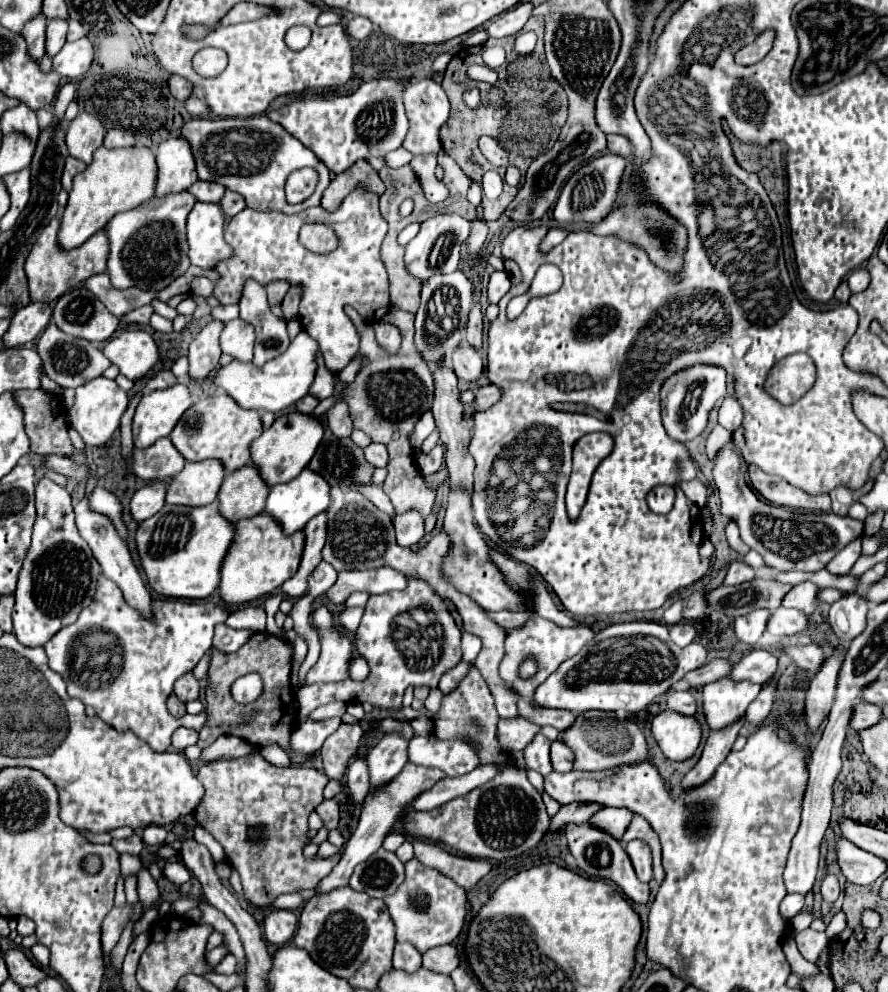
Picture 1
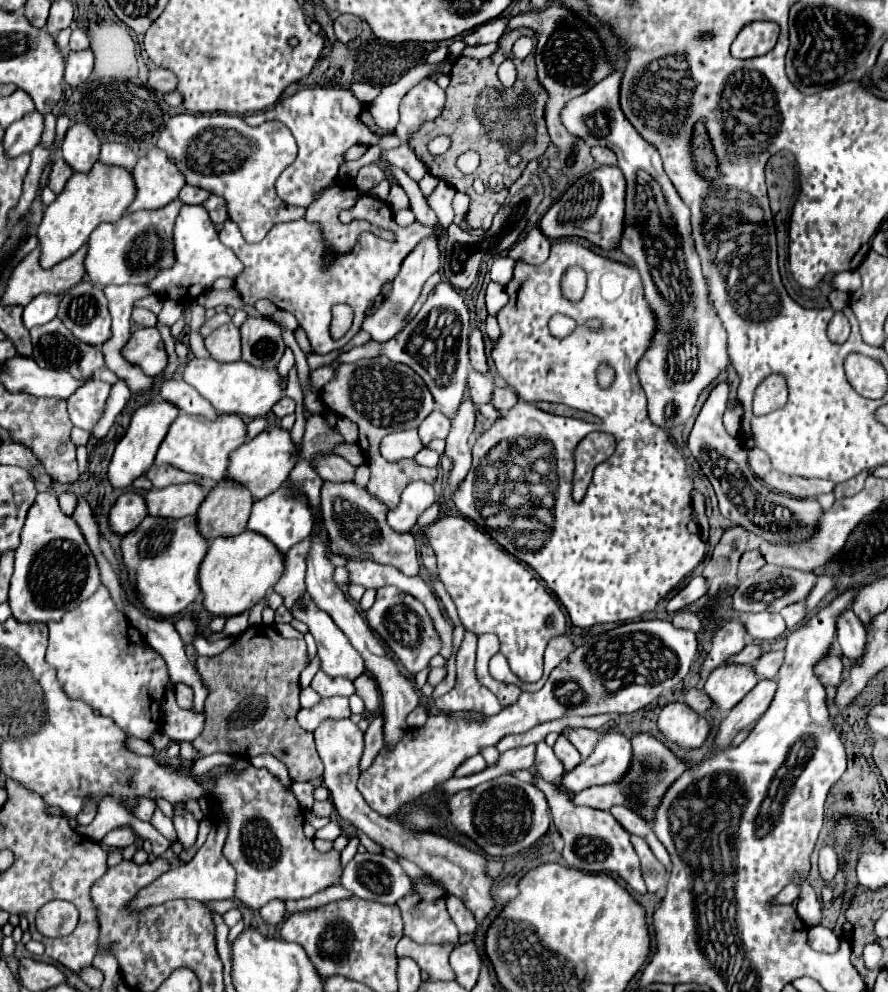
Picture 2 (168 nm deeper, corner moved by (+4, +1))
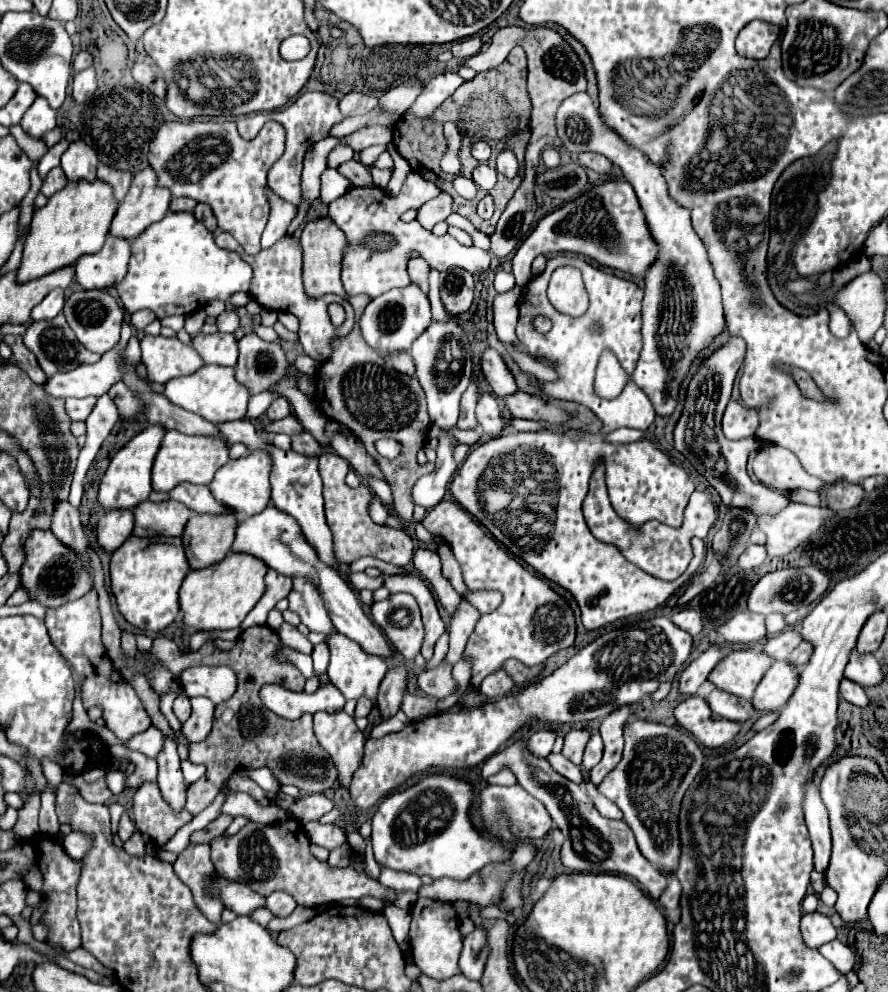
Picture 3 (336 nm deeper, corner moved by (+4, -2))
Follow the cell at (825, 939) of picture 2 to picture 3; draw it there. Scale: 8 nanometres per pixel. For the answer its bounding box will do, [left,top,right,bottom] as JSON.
[820,940,858,976]

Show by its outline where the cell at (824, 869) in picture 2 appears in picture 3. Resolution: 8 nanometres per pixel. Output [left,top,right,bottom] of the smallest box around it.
[802,782,832,872]

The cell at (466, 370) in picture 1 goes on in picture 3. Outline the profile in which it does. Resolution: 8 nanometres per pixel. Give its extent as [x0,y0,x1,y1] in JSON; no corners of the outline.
[476,392,506,438]

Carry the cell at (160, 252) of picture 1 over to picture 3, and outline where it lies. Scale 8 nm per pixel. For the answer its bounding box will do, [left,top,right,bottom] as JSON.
[76,236,130,290]

